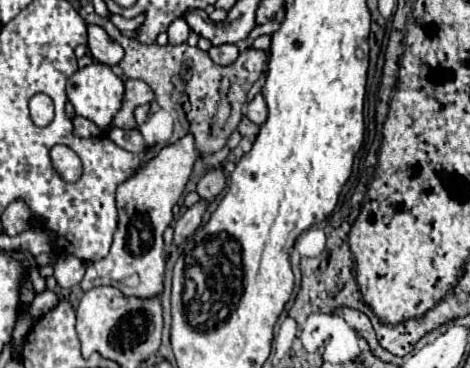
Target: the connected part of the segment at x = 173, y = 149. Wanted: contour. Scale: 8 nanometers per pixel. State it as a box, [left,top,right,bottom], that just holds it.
[81,133,199,299]

